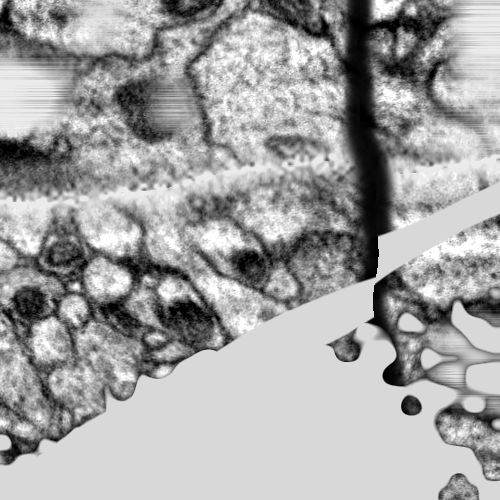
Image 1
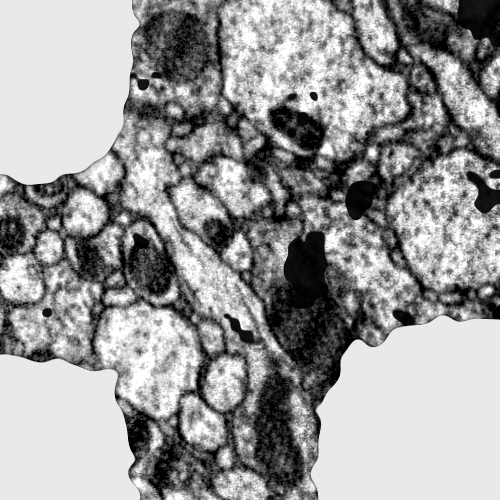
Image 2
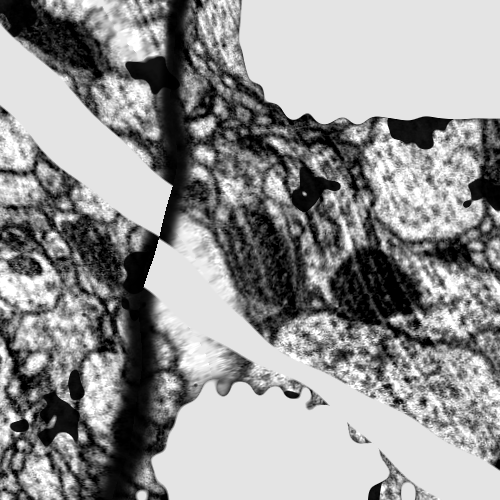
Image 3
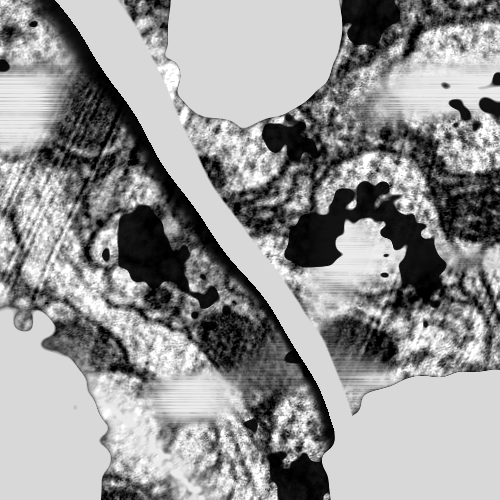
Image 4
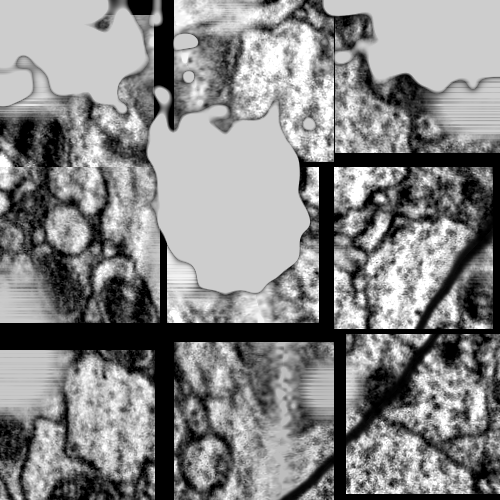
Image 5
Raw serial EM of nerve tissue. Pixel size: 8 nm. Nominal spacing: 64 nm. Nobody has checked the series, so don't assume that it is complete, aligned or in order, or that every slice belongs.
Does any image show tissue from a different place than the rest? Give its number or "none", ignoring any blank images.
none

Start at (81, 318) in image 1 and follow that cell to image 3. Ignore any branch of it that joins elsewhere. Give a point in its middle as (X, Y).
(57, 248)

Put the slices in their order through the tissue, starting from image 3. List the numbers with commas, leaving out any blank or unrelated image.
3, 4, 5, 2, 1

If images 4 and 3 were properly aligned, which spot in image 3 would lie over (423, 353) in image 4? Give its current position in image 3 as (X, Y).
(452, 305)

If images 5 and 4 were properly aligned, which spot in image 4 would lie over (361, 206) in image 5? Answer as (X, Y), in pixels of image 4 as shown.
(279, 171)

